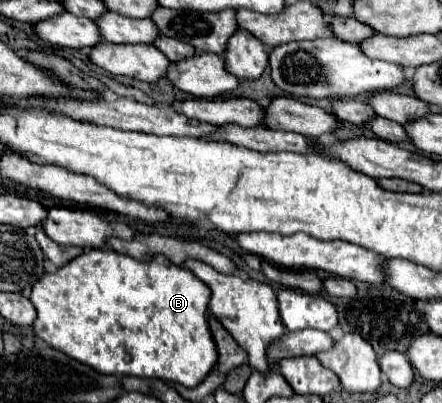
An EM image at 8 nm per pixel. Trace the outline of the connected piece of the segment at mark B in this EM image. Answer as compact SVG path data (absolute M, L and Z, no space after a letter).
M91 249L57 271L45 273L45 277L33 285L29 297L37 309L33 333L49 347L91 365L99 373L163 379L183 387L195 387L217 363L215 341L207 327L209 293L203 281L185 267L171 265L167 257L155 257L155 261L143 263L111 249Z

